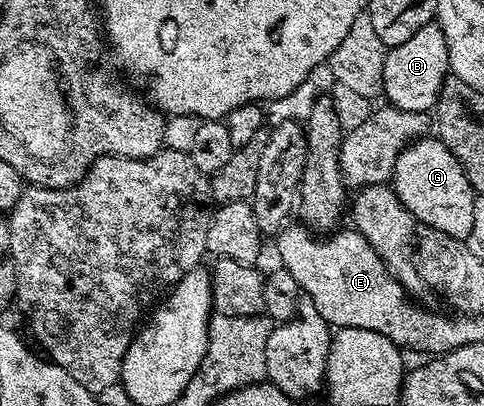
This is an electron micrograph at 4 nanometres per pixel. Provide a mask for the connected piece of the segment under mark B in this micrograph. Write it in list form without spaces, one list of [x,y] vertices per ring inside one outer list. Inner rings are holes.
[[[437,21],[429,22],[420,32],[415,32],[404,44],[389,47],[384,60],[384,84],[382,94],[389,105],[421,114],[433,111],[438,102],[438,93],[445,84],[450,61],[446,55],[444,32]]]

